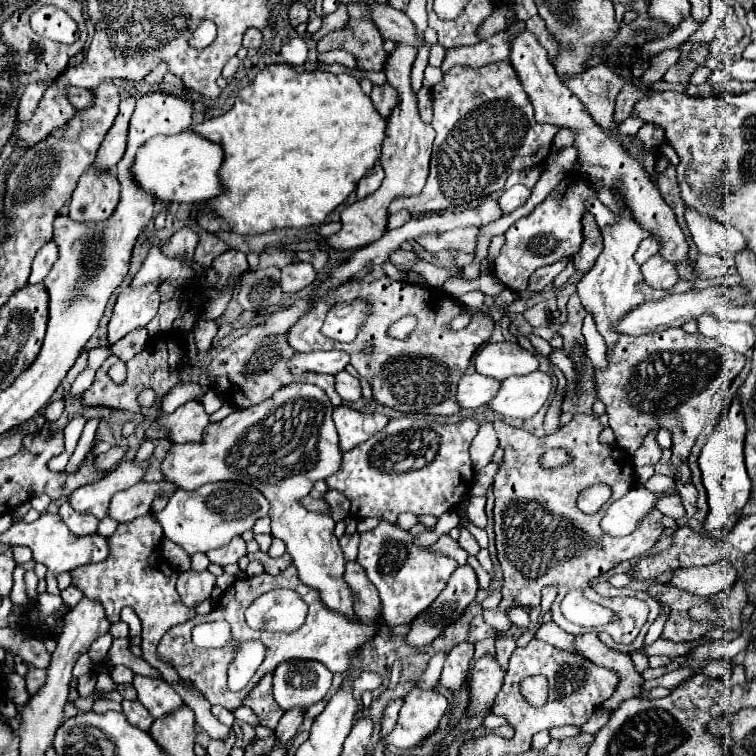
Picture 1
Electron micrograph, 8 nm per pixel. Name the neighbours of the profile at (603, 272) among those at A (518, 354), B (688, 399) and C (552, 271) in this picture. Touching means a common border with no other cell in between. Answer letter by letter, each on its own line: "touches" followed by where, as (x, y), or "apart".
A: apart
B: touches (615, 344)
C: apart

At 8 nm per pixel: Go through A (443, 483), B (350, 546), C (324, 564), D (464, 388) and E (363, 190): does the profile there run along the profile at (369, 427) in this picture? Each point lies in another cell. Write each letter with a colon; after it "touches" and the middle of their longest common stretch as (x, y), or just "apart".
A: touches (368, 439)
B: apart
C: touches (336, 430)
D: apart
E: apart

